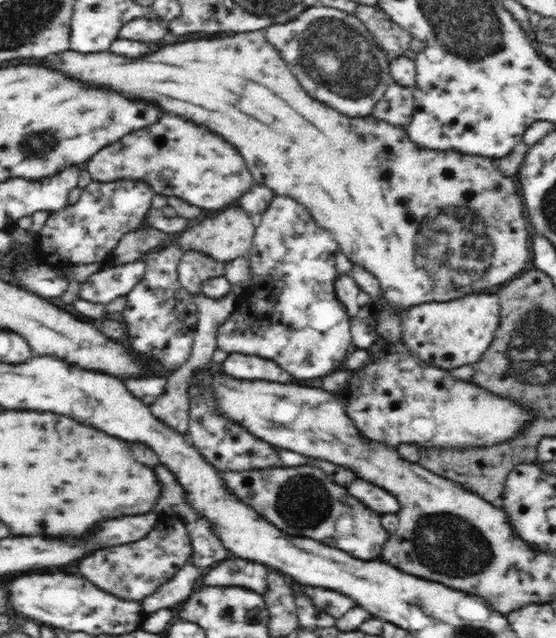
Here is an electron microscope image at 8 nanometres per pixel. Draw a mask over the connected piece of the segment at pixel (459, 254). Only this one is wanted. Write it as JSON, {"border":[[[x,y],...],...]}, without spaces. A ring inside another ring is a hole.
{"border":[[[265,28],[252,32],[232,33],[224,36],[224,38],[210,38],[210,40],[198,38],[198,40],[186,40],[186,42],[170,44],[170,46],[160,48],[158,52],[148,54],[144,60],[114,54],[110,50],[94,52],[94,54],[80,54],[76,50],[63,50],[60,54],[50,54],[50,58],[36,60],[34,66],[42,66],[46,70],[54,70],[58,74],[64,74],[64,76],[80,82],[86,88],[100,88],[100,90],[108,90],[108,92],[118,92],[128,100],[146,102],[146,104],[162,108],[166,112],[174,112],[174,114],[184,116],[184,118],[188,118],[196,124],[206,126],[208,130],[220,134],[226,142],[234,144],[240,150],[244,162],[248,164],[248,170],[254,174],[256,184],[266,185],[274,190],[277,195],[295,198],[301,205],[304,205],[310,211],[312,217],[316,219],[316,222],[332,234],[332,237],[336,239],[340,246],[339,249],[347,258],[354,264],[366,268],[378,279],[382,289],[382,300],[380,300],[380,306],[375,314],[375,329],[378,337],[382,340],[387,339],[389,344],[401,342],[402,324],[400,320],[402,320],[403,313],[406,310],[422,303],[434,300],[447,301],[472,291],[484,290],[486,286],[505,283],[506,280],[519,276],[523,270],[531,267],[532,252],[530,252],[530,242],[528,240],[534,236],[534,233],[530,232],[531,225],[524,220],[525,214],[522,214],[524,202],[522,202],[523,196],[520,193],[520,182],[516,182],[516,178],[511,175],[503,173],[498,165],[497,158],[462,153],[462,151],[456,149],[421,147],[418,143],[412,141],[405,127],[386,124],[386,121],[378,120],[378,118],[370,115],[364,118],[350,118],[326,106],[323,102],[311,98],[291,73],[283,54],[268,41]]]}

